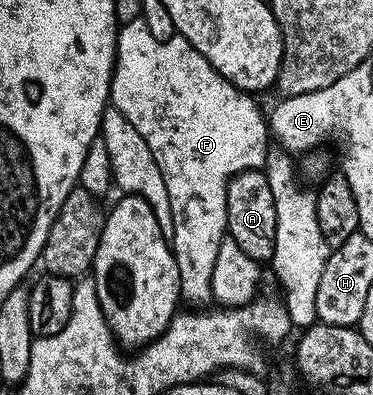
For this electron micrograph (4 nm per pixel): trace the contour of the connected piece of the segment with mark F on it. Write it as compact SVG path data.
M141 18L120 27L115 43L110 103L141 134L157 160L172 211L169 243L179 271L179 299L195 310L206 309L213 300L213 264L218 246L227 236L227 181L242 172L262 169L267 162L269 120L255 100L258 99L252 93L243 92L221 78L221 74L209 66L209 62L184 36L176 34L165 42L157 42Z

